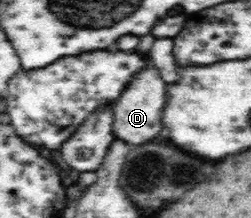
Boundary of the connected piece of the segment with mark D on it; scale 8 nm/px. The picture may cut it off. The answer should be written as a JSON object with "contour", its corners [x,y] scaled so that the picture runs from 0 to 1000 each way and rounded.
{"contour":[[[570,312],[554,321],[538,349],[506,385],[506,404],[490,413],[506,431],[490,431],[490,450],[474,450],[474,486],[458,477],[458,514],[450,514],[450,541],[458,541],[458,569],[450,569],[450,615],[466,633],[482,633],[482,647],[514,651],[514,661],[578,661],[578,651],[602,651],[618,624],[633,624],[641,606],[641,514],[657,495],[657,459],[665,459],[665,413],[657,413],[657,376],[649,358],[633,349],[625,312]]]}

